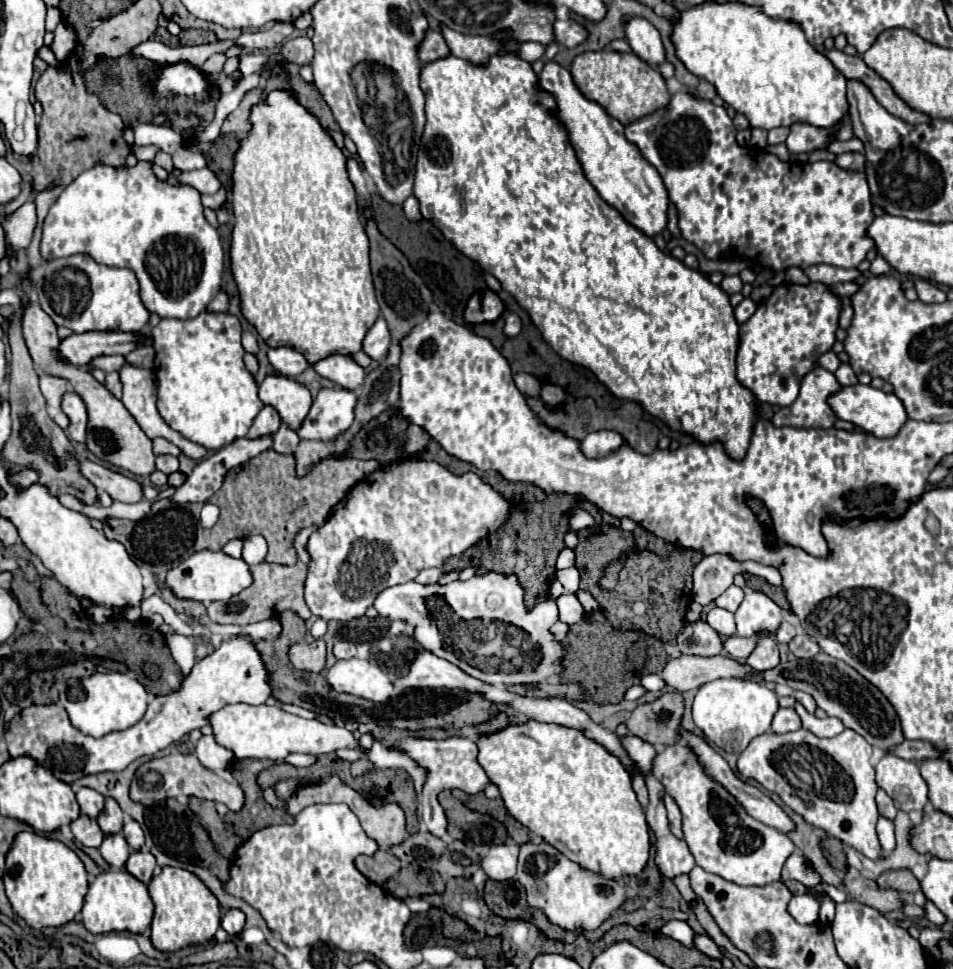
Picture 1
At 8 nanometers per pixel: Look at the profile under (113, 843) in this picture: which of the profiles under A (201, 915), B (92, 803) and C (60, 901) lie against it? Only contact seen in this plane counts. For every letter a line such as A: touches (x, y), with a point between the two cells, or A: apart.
A: apart
B: apart
C: apart

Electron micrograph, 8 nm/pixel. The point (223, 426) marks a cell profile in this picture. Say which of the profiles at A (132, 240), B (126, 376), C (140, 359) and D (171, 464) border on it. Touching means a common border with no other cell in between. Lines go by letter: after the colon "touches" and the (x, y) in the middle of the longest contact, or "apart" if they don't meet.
A: touches (184, 319)
B: touches (167, 423)
C: touches (152, 352)
D: apart

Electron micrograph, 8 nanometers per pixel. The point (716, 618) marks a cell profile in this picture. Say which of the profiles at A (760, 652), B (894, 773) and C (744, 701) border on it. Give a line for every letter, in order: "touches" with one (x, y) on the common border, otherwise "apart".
A: apart
B: apart
C: apart

